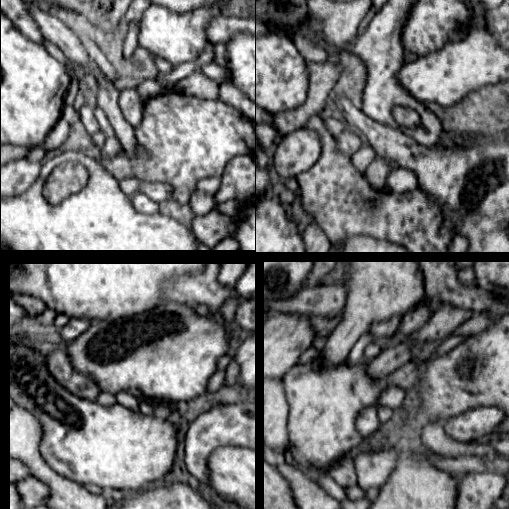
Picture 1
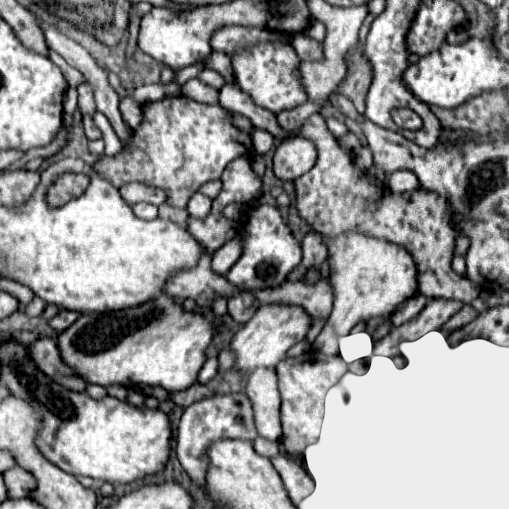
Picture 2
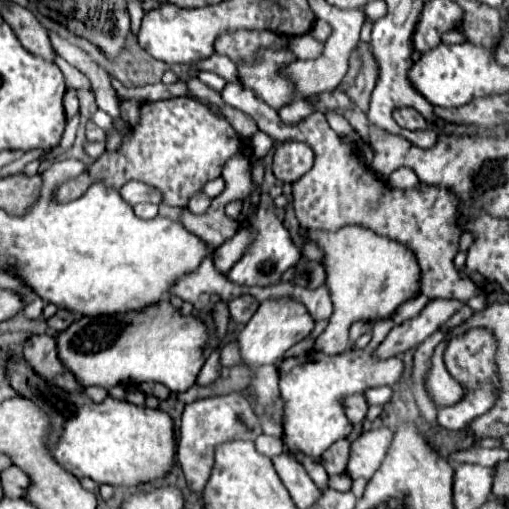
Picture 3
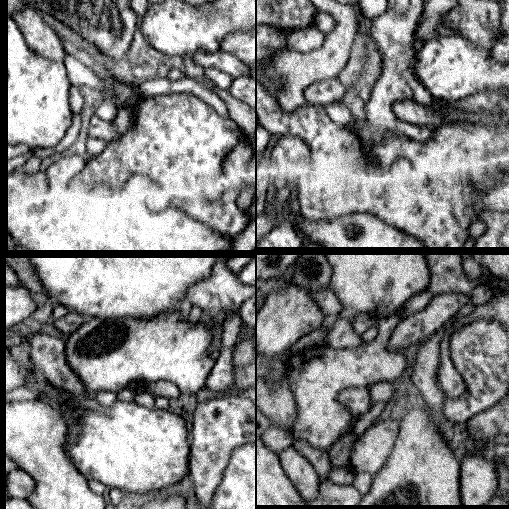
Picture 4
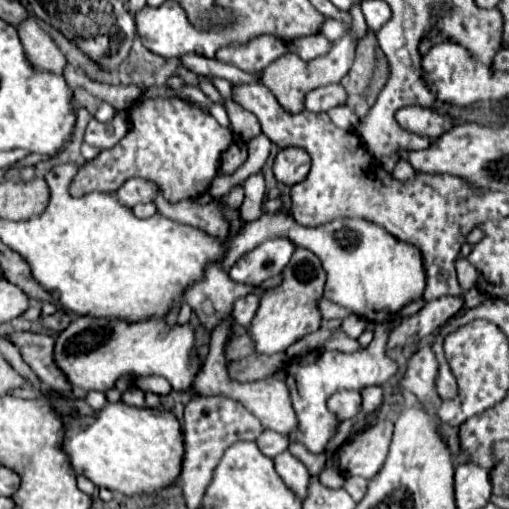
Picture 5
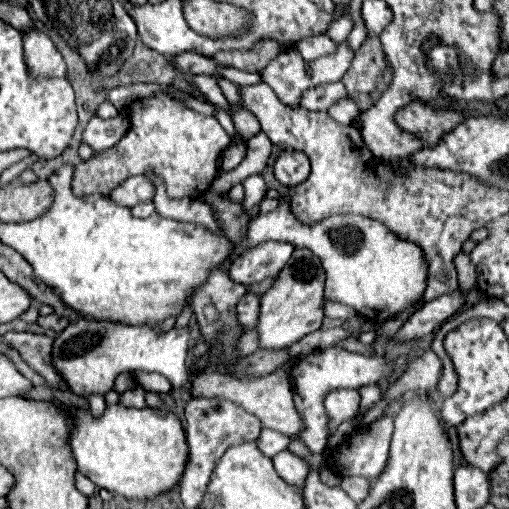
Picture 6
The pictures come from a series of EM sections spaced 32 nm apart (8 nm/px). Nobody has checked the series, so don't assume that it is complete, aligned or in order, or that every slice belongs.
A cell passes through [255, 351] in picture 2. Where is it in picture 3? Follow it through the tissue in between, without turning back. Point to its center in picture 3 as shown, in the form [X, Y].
[278, 326]

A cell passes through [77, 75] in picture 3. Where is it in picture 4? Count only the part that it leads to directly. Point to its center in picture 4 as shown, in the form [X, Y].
[78, 74]

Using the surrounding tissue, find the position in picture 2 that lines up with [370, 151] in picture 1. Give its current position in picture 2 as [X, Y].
[369, 154]

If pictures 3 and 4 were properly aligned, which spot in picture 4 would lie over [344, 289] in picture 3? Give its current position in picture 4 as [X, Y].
[350, 284]

